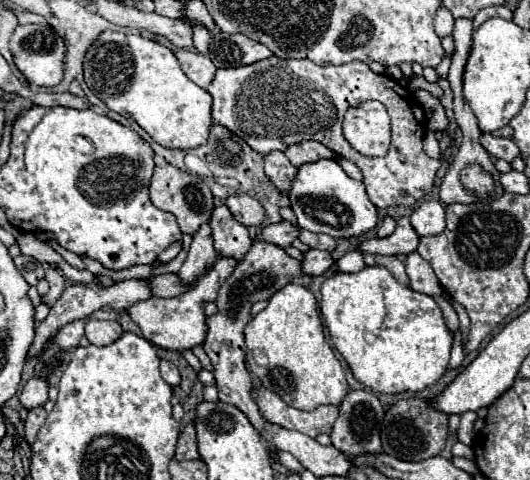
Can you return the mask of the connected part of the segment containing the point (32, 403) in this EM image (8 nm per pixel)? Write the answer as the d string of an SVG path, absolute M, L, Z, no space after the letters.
M36 376L24 384L20 394L20 404L24 408L30 410L42 406L46 400L48 400L48 380L44 376Z

